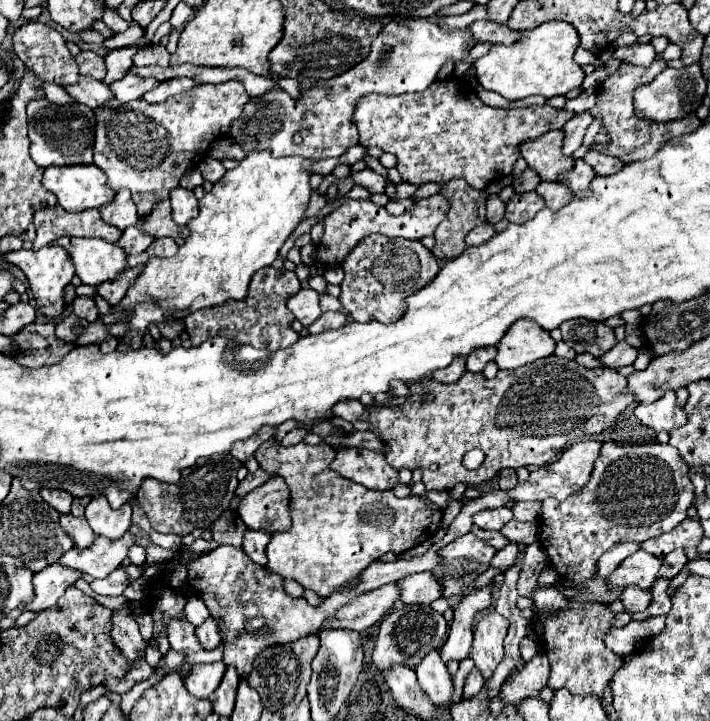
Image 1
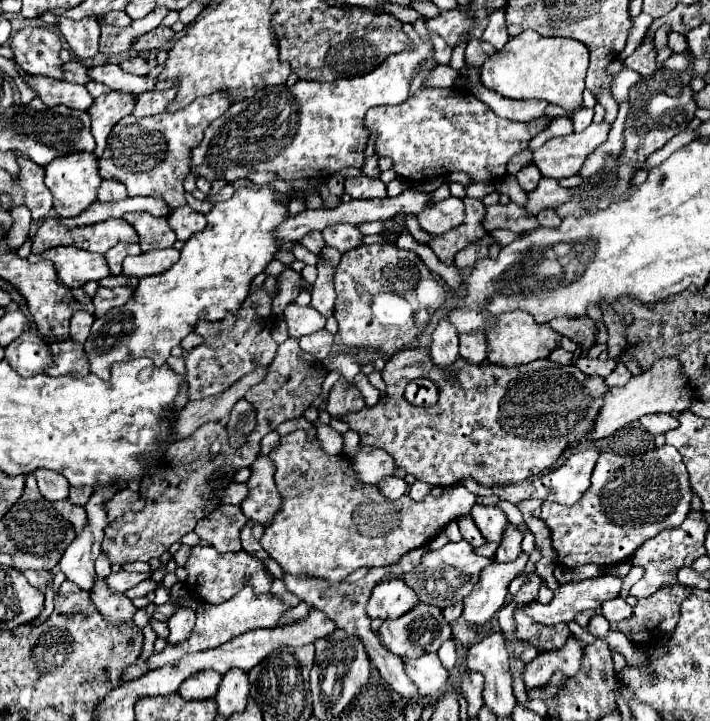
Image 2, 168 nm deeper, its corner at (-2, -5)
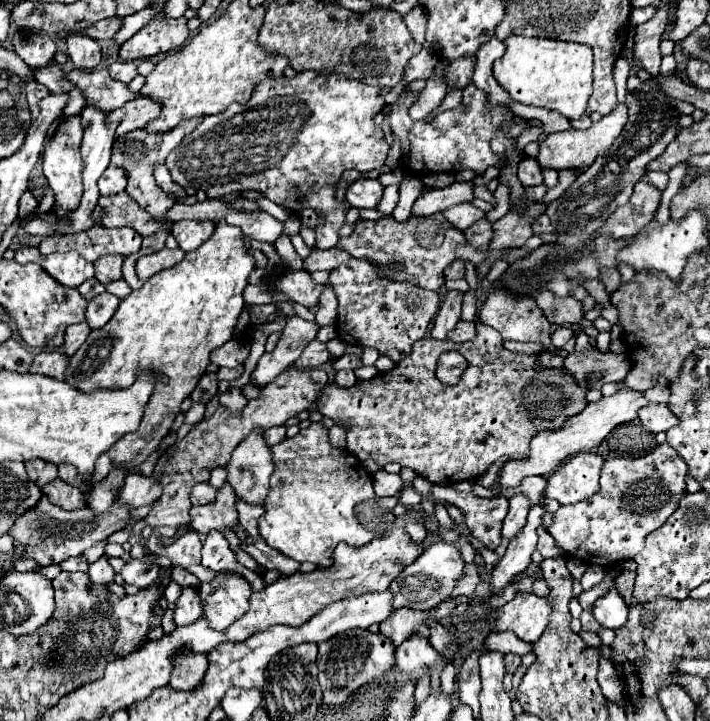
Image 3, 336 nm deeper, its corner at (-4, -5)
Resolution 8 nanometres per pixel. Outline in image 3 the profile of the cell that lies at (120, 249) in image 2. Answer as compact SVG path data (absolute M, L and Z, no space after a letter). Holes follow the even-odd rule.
M106 255L94 261L96 267L96 279L102 283L116 281L122 277L122 265L124 265L124 255Z

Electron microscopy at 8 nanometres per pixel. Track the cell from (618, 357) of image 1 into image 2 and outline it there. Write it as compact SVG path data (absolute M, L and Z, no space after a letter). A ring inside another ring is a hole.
M576 357L576 361L572 361L580 371L584 371L586 375L596 375L596 377L606 377L610 375L618 361L616 359L606 359L606 361L600 361L600 359L590 359L590 357Z

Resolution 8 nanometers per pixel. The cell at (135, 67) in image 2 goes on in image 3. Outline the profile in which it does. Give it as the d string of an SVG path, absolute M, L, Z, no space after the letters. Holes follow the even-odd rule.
M116 61L108 69L114 79L120 79L124 83L130 83L138 75L138 67L134 61Z

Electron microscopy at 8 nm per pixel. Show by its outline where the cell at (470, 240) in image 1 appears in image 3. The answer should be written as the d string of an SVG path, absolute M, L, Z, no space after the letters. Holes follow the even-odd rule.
M464 259L452 261L452 265L446 267L446 273L444 273L446 279L464 279L464 275L466 275L466 261Z

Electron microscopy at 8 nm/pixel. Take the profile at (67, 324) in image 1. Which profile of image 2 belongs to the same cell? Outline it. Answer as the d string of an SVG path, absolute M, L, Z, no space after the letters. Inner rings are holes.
M66 339L66 341L52 343L50 349L52 349L52 355L54 355L54 363L50 365L48 371L44 369L46 375L60 377L60 375L88 373L88 359L86 359L80 343Z

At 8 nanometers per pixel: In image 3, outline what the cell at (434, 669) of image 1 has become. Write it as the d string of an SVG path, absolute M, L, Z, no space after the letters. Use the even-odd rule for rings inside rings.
M410 637L396 647L396 667L408 675L422 667L434 667L440 659L442 655L424 637Z

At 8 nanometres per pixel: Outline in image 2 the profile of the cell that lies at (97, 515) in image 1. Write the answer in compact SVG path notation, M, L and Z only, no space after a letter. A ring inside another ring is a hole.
M122 489L120 493L116 493L108 503L106 503L106 509L108 509L108 517L110 521L122 517L124 513L128 511L138 511L144 507L144 499L140 497L140 493L134 493L130 489Z

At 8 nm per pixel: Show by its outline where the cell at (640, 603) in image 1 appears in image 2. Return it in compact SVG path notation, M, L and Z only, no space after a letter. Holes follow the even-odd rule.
M616 597L612 601L604 601L602 605L602 615L610 621L610 623L620 623L624 619L628 619L632 615L632 607L622 599Z

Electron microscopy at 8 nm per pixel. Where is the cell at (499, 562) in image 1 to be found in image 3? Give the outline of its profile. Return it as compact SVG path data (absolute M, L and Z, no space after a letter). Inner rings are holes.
M516 495L510 499L510 509L508 515L504 519L504 527L502 527L502 537L506 537L508 541L512 541L526 525L526 517L530 511L530 503L524 495Z

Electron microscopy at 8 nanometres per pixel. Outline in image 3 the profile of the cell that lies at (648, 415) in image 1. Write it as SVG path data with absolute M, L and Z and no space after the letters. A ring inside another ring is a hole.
M650 403L650 405L642 407L638 417L640 417L642 425L648 427L652 433L668 431L668 429L672 429L672 427L676 427L680 423L678 417L664 403Z

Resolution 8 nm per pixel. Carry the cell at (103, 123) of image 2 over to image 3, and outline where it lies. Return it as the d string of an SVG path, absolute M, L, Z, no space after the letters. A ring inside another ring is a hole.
M86 105L84 111L80 113L82 117L82 127L84 127L84 139L82 139L82 161L84 161L84 169L82 169L82 179L84 179L84 195L82 195L82 201L80 201L80 207L74 211L74 213L68 213L70 217L70 225L66 227L58 227L58 233L76 233L76 231L82 231L82 229L88 229L92 227L90 225L90 209L94 209L94 205L98 203L98 187L96 187L96 181L100 179L100 175L106 171L106 167L110 165L110 153L112 153L112 143L114 143L114 135L116 135L116 129L114 125L118 123L108 123L106 117L108 117L108 111L102 111L98 109L96 105Z

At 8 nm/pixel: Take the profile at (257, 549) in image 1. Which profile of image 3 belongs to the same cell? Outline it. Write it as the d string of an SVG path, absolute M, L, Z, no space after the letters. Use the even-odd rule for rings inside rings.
M238 501L238 515L240 515L240 525L248 533L248 537L260 537L258 519L264 515L264 507L246 505L246 503Z

